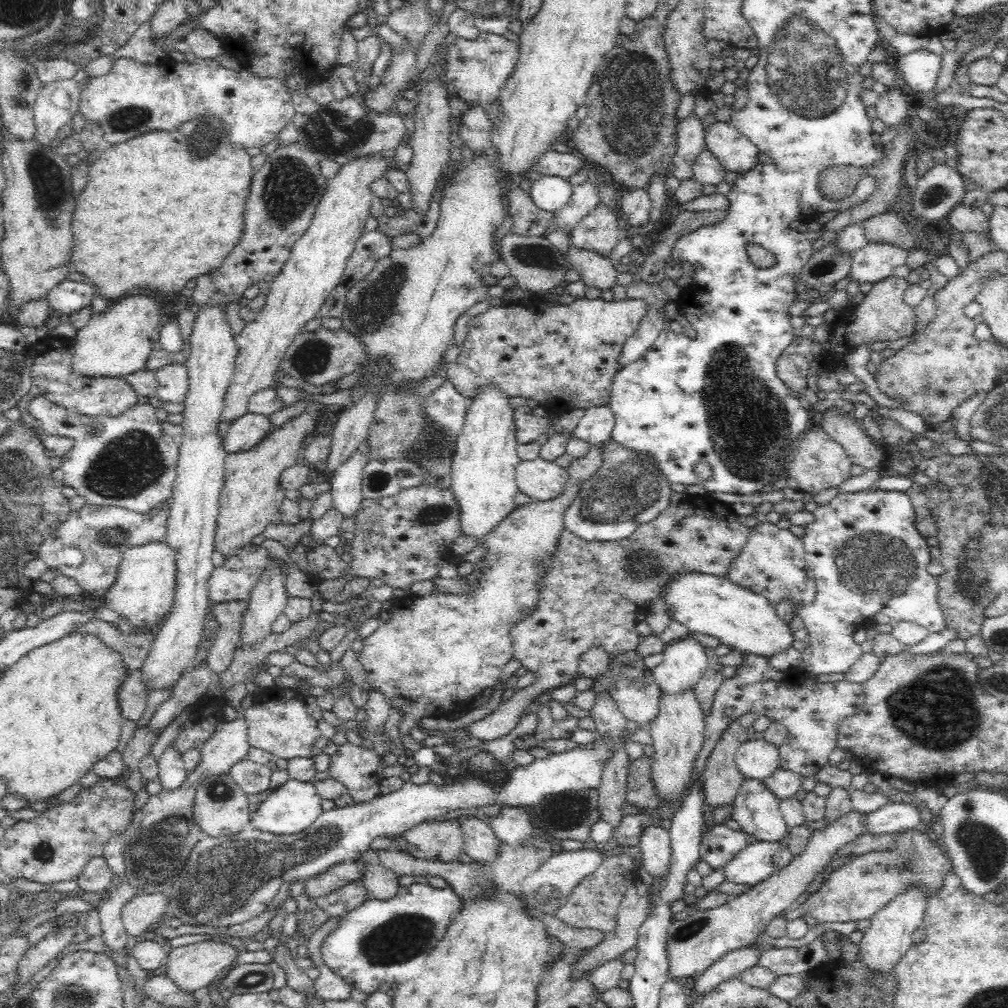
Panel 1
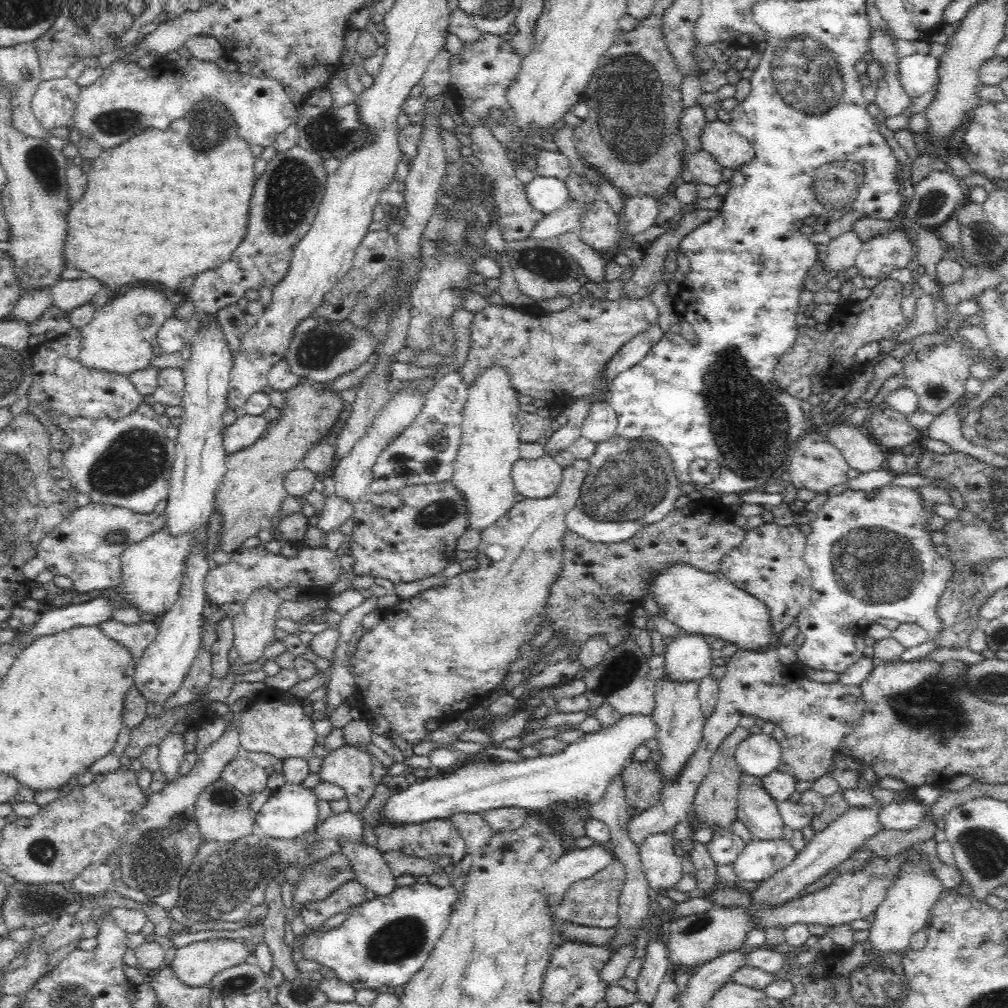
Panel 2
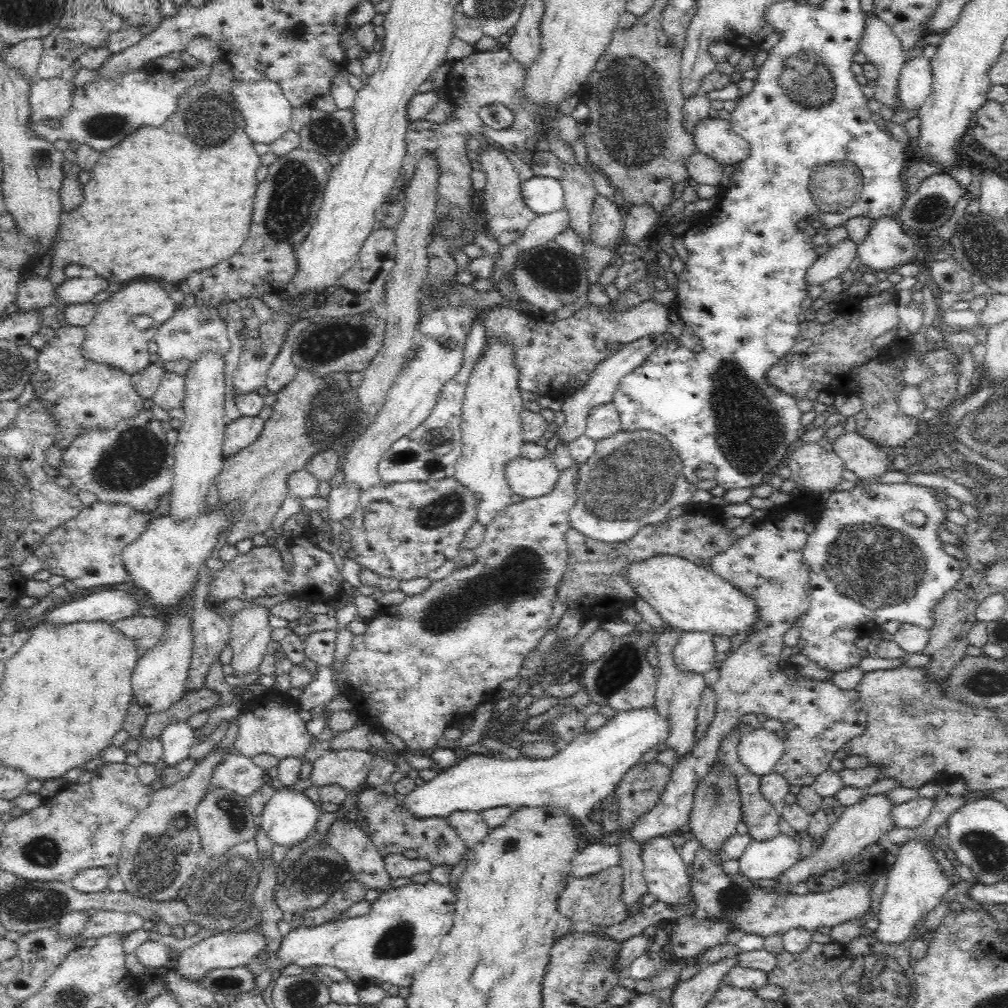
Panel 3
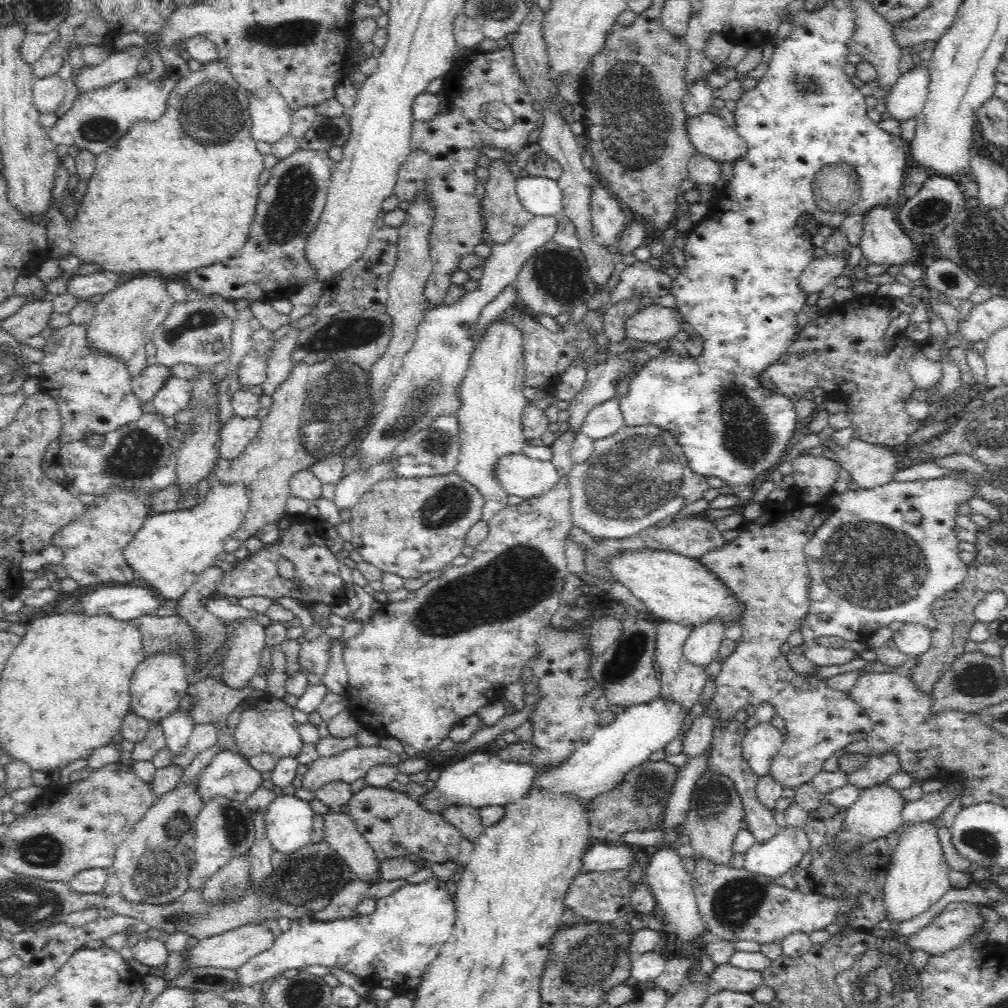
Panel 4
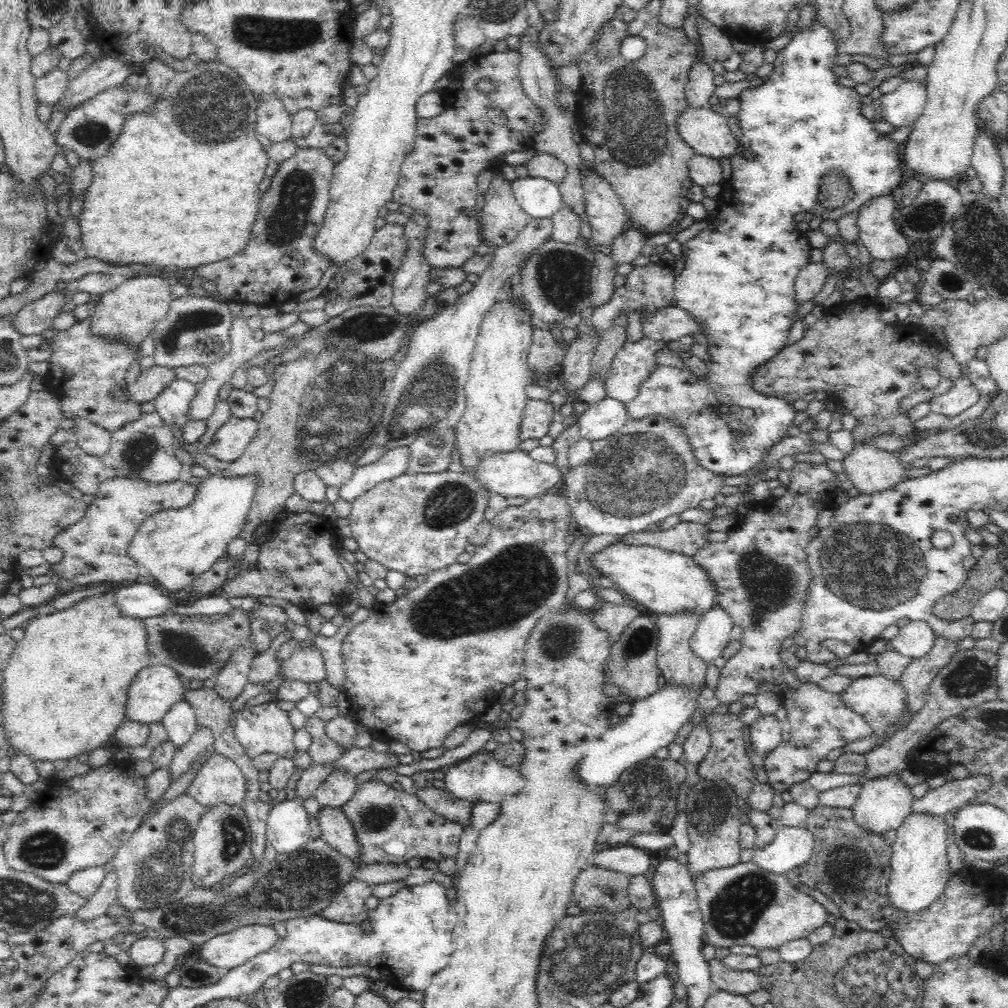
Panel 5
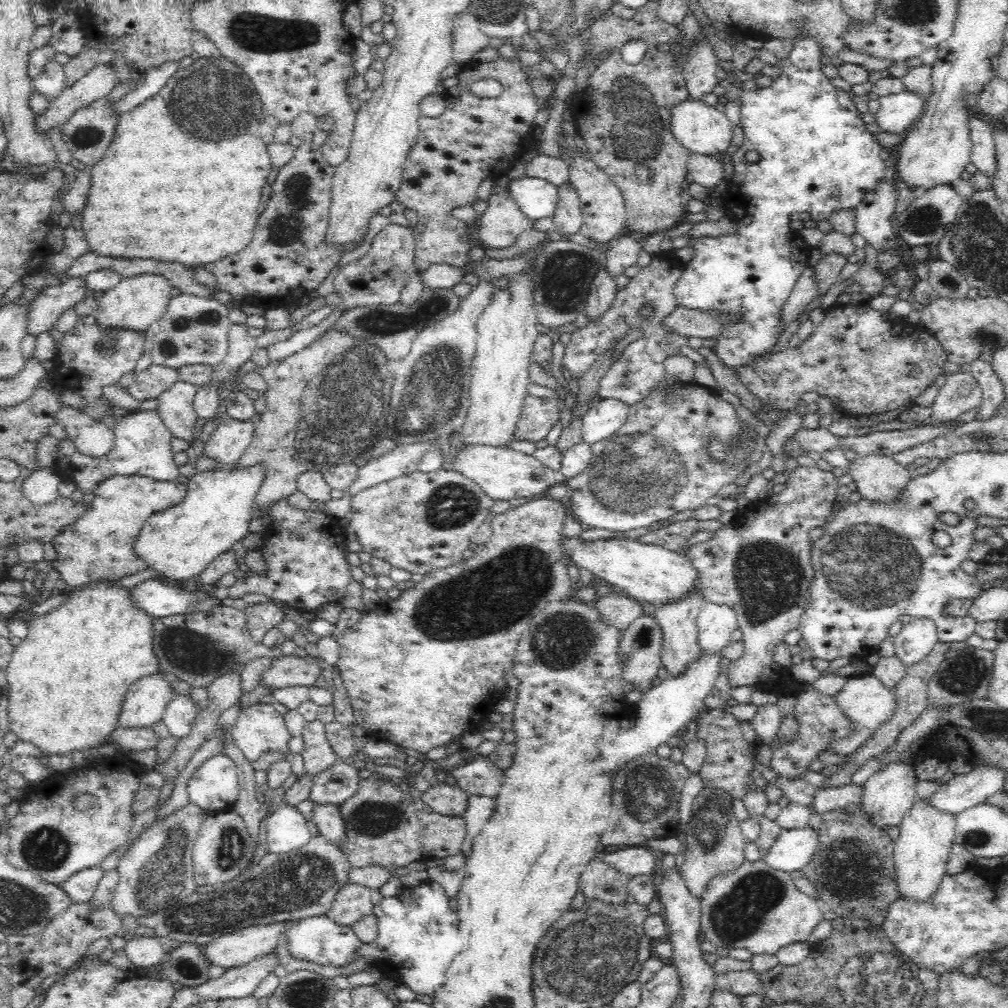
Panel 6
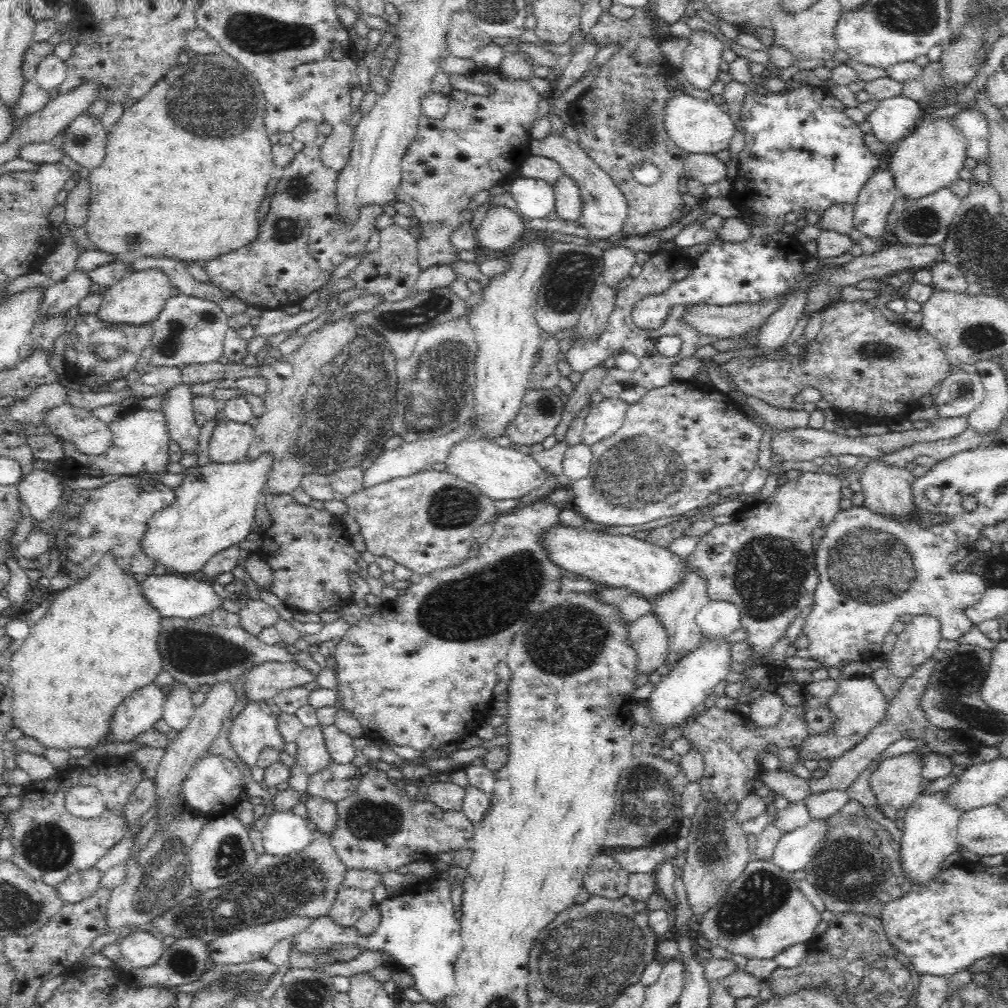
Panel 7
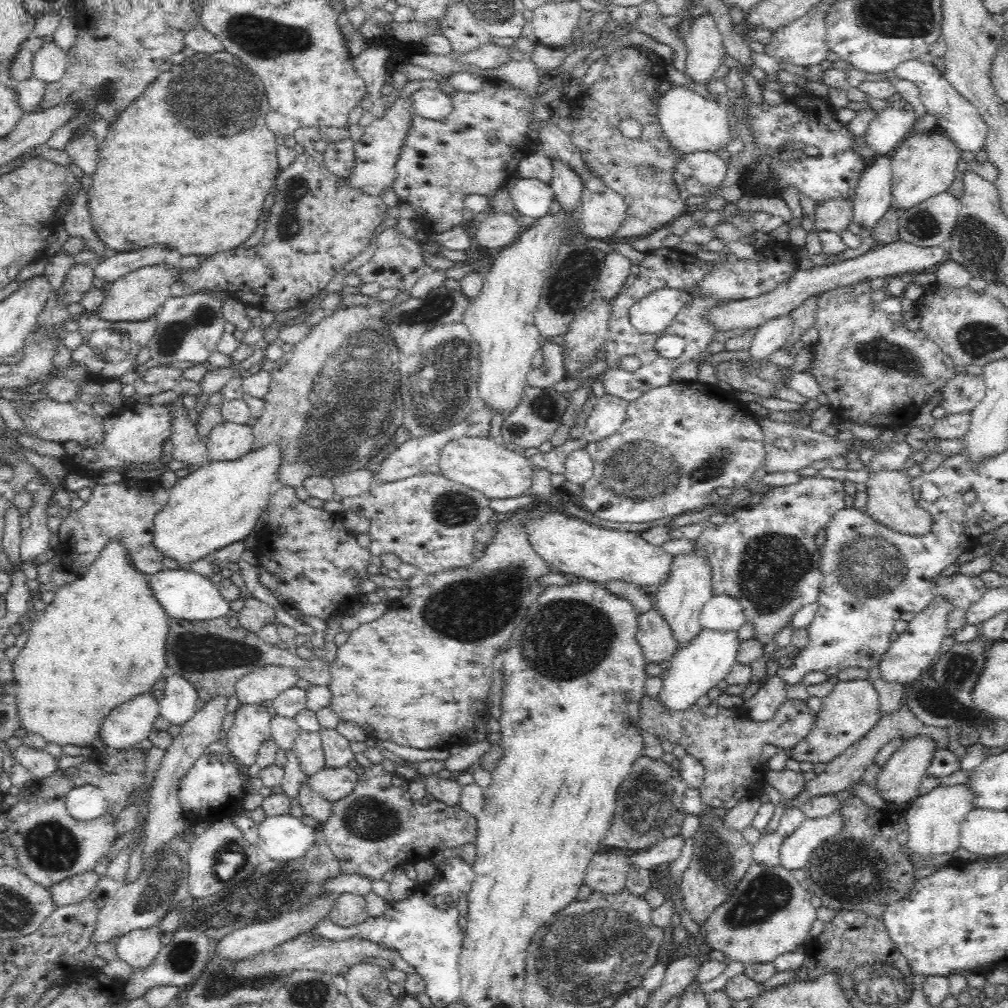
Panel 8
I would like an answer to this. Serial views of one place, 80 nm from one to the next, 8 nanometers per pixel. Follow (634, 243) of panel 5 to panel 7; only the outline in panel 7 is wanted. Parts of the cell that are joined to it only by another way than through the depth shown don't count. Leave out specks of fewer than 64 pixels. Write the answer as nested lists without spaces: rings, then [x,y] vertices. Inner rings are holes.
[[[624,246],[603,250],[602,282],[618,291],[618,285],[630,276],[630,270],[634,264],[634,251]]]

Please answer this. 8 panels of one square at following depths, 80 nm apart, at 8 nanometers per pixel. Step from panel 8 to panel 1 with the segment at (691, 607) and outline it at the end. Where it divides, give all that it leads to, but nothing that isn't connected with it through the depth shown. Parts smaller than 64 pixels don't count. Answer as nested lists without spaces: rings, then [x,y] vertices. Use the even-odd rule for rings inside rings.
[[[686,688],[682,692],[669,692],[660,691],[658,694],[658,714],[650,720],[648,724],[651,736],[653,738],[653,748],[656,749],[652,764],[652,781],[656,787],[656,793],[660,797],[660,802],[666,803],[667,801],[676,801],[685,794],[685,789],[689,784],[689,777],[694,767],[694,760],[701,752],[705,733],[705,714],[702,707],[699,705],[697,696],[695,695],[694,688]]]

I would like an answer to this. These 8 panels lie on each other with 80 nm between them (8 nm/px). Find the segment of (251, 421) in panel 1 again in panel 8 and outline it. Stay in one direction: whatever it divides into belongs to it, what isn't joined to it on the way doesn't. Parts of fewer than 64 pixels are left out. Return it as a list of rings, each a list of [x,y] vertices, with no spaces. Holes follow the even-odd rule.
[[[224,422],[210,432],[207,453],[212,461],[232,461],[242,458],[253,445],[252,428],[247,425]]]

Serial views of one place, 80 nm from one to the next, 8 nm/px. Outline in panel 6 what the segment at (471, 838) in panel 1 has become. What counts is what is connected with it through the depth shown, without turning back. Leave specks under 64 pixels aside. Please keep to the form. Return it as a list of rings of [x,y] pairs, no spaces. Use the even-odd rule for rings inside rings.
[[[445,783],[432,786],[424,792],[420,800],[430,806],[434,812],[446,816],[461,816],[466,811],[469,796],[460,791],[458,786]]]

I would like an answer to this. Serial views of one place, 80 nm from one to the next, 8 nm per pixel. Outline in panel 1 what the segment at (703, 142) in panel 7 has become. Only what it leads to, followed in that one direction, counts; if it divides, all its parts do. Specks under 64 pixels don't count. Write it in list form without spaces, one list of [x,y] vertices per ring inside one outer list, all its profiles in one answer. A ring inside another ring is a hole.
[[[716,121],[706,128],[706,148],[718,162],[735,173],[744,173],[757,163],[758,149],[729,123]]]

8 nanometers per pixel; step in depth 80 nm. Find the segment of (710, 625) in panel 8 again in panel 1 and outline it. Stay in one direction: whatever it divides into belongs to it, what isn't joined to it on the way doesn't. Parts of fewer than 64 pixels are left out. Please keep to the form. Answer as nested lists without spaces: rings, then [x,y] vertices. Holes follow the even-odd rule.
[[[690,635],[665,645],[662,663],[651,670],[659,690],[674,694],[694,688],[710,664],[705,648]]]

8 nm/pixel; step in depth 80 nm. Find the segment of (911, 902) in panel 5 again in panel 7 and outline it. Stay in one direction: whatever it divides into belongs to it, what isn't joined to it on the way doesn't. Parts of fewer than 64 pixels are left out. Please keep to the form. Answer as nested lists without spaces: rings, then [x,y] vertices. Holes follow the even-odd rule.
[[[946,792],[922,793],[914,800],[903,817],[901,861],[905,877],[912,878],[916,886],[930,883],[941,871],[940,863],[951,854],[956,854],[960,848],[956,843],[956,832],[964,811],[954,807],[948,798],[950,797],[946,795]]]

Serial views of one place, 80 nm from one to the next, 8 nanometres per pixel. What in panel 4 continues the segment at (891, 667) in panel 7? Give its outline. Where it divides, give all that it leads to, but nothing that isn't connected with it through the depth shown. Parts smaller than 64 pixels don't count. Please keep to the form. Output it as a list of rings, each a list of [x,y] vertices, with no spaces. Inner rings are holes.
[[[904,623],[893,634],[895,646],[910,658],[924,654],[932,642],[932,630],[922,623]]]

